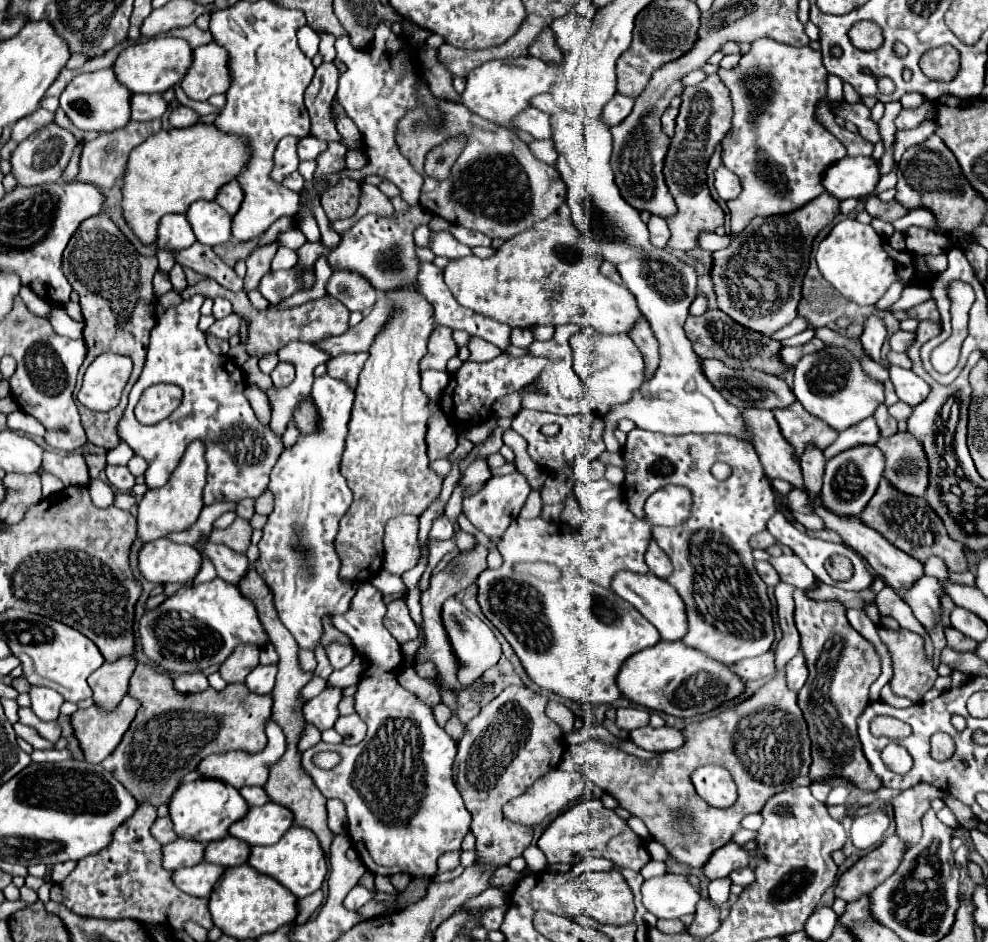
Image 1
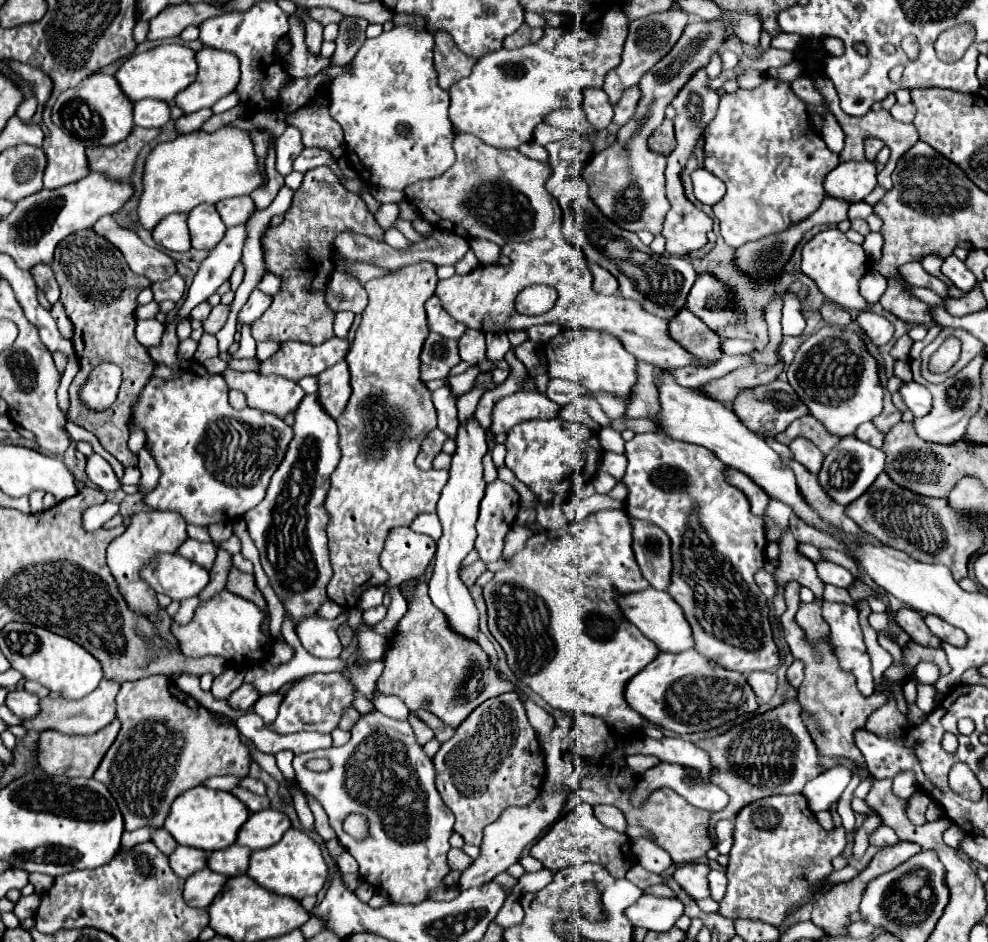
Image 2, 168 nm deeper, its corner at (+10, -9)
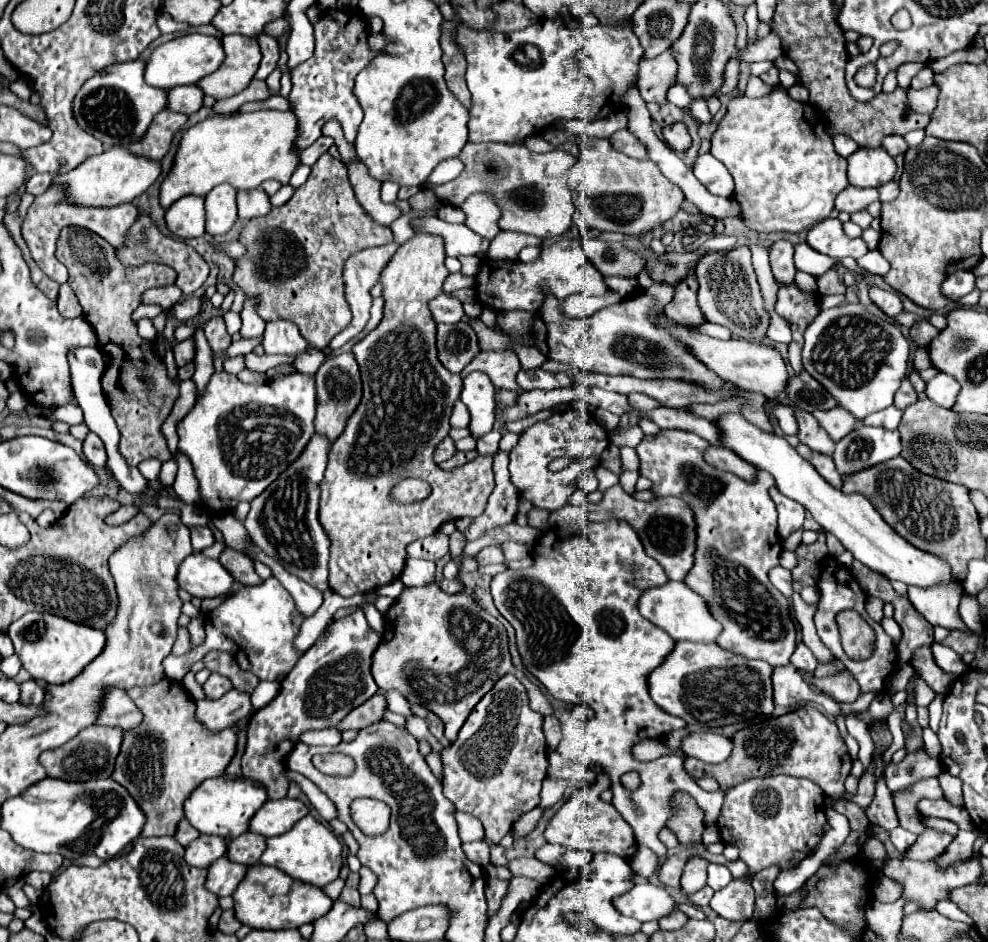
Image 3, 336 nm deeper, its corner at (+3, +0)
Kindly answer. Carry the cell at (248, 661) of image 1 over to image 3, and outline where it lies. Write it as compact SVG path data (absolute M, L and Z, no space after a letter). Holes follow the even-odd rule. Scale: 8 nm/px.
M211 674L211 678L203 684L203 690L209 698L221 698L231 688L233 688L231 680L227 676L221 676L221 674Z

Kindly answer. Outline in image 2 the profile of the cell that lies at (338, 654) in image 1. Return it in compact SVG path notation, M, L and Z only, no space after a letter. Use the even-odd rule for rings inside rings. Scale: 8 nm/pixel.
M344 609L336 619L324 619L318 613L302 617L296 625L296 635L302 643L302 647L316 657L328 657L334 659L342 653L340 639L336 635L336 629L348 621L348 609Z

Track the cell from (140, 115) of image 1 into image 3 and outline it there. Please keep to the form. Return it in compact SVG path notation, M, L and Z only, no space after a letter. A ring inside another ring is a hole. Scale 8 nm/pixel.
M195 86L171 88L171 90L167 90L167 108L165 110L193 114L201 108L201 100L203 100L203 92Z

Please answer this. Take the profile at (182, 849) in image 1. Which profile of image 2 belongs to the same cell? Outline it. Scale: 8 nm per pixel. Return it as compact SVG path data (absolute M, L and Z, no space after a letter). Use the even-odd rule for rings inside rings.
M178 845L176 851L170 855L172 871L184 879L196 871L202 871L206 867L206 861L208 861L206 851L194 849L194 847L184 847L184 845Z

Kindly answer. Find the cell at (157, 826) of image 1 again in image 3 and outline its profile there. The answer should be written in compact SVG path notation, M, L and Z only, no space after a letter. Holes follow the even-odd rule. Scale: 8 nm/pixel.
M183 818L181 822L179 822L179 828L177 828L177 832L175 832L175 840L181 844L181 846L187 846L191 840L195 840L199 836L199 832Z

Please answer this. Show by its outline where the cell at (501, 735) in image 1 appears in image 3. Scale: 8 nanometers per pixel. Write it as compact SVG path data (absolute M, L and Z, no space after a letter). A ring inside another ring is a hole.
M507 674L495 684L481 702L473 708L467 722L459 730L455 742L451 742L441 752L443 762L443 794L455 804L459 812L467 812L481 820L485 828L485 838L499 844L505 834L509 834L513 822L527 810L539 806L541 782L547 776L547 744L543 736L543 716L529 708L529 698L523 684Z

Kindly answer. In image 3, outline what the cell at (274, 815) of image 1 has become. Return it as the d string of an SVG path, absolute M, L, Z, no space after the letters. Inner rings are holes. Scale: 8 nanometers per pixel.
M281 798L281 800L267 800L251 818L249 830L255 834L285 834L293 828L295 822L299 822L303 816L307 816L307 806L301 800L293 798Z

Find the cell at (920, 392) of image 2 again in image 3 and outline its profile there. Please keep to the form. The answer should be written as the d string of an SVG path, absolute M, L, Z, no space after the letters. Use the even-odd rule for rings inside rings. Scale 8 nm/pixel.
M937 374L925 386L927 398L933 400L935 404L941 404L943 408L951 408L955 404L957 392L959 392L957 380L951 378L951 376L947 376L947 374Z

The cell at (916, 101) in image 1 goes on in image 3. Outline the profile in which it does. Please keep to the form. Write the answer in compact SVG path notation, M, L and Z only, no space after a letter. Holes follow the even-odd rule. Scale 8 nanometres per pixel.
M925 68L921 70L917 76L913 76L911 80L911 88L927 88L933 84L933 70L931 68Z

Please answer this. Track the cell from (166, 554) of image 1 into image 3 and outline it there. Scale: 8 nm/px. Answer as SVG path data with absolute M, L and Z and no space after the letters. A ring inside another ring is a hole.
M193 552L183 560L177 572L177 584L197 598L215 598L221 594L231 594L237 588L237 582L219 564L219 560L207 558L201 552Z

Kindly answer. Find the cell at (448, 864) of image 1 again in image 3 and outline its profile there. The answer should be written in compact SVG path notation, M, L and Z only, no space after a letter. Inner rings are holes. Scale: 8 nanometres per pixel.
M485 840L463 844L463 852L475 864L481 864L481 866L489 864L489 844Z

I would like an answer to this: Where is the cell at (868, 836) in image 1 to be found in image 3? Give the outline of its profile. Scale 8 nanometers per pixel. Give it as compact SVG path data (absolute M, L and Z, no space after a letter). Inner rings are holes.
M897 826L895 830L891 830L891 832L889 832L889 836L891 836L893 846L895 846L899 852L905 852L905 850L915 842L915 838L917 838L917 834L907 832L907 830L903 830L901 826Z

